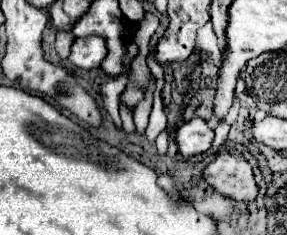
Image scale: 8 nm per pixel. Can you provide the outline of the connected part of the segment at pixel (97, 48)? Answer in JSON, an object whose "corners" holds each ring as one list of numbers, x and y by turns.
{"corners":[[88,35,74,39,68,60,75,66,90,70,98,67,106,55,106,43,100,35]]}

